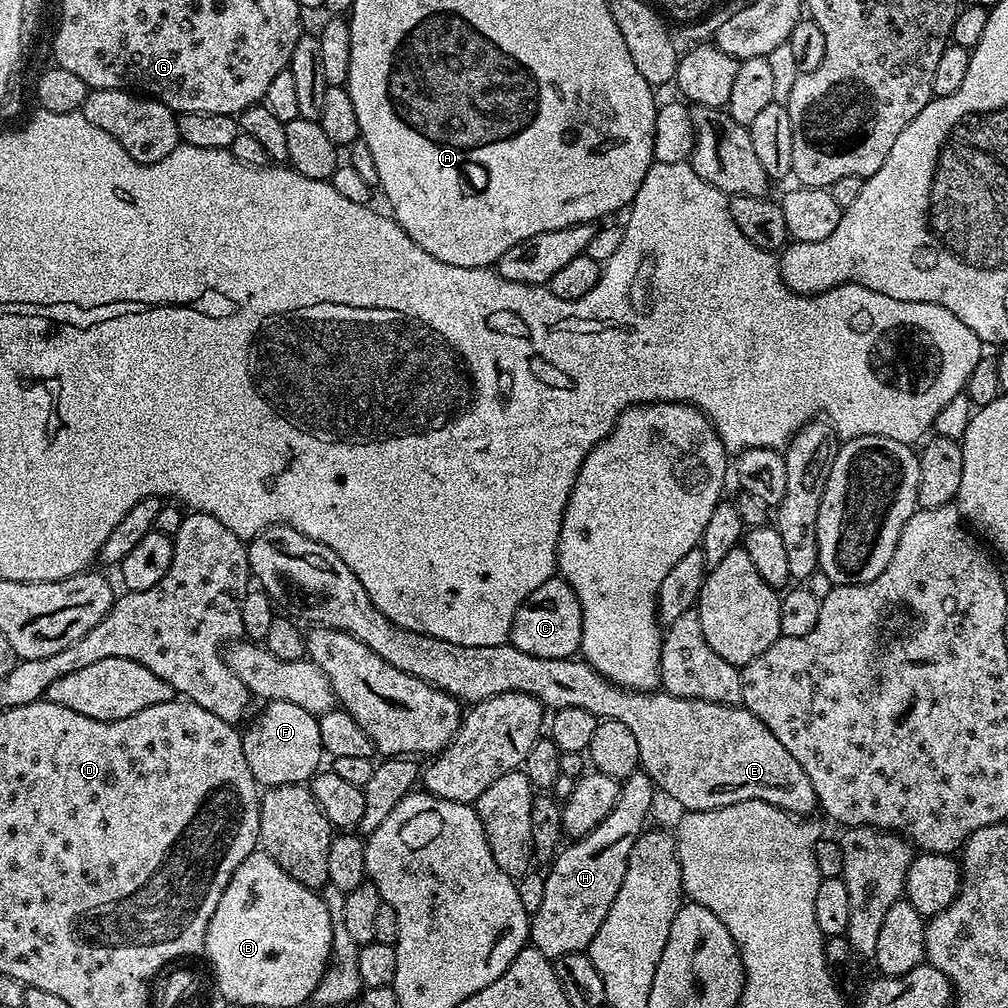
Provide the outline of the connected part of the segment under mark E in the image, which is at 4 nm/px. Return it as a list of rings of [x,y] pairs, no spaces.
[[[286,524],[268,525],[257,536],[247,541],[246,547],[248,571],[254,577],[255,583],[257,580],[260,583],[257,585],[267,592],[279,607],[281,604],[284,607],[281,609],[287,615],[301,621],[309,620],[309,625],[312,626],[337,628],[339,632],[350,634],[366,646],[370,646],[370,650],[374,650],[374,654],[390,662],[390,666],[441,688],[461,702],[475,705],[480,700],[494,698],[495,695],[506,694],[507,691],[521,691],[540,700],[548,710],[582,706],[600,720],[622,722],[634,733],[634,738],[638,742],[640,768],[652,779],[653,785],[663,795],[665,792],[674,803],[681,804],[681,809],[705,812],[722,806],[734,806],[734,802],[761,800],[778,806],[782,811],[790,812],[797,818],[807,817],[812,814],[808,812],[817,811],[814,786],[810,786],[806,770],[798,766],[790,750],[786,750],[786,746],[782,746],[782,742],[778,742],[778,738],[774,738],[774,734],[770,734],[764,723],[746,707],[678,698],[663,690],[630,692],[598,674],[598,670],[590,667],[583,658],[567,660],[534,658],[534,654],[522,654],[522,650],[518,650],[510,642],[498,646],[458,646],[442,638],[411,632],[390,622],[390,618],[386,618],[386,614],[382,614],[382,610],[378,610],[378,606],[370,602],[366,586],[358,582],[354,570],[350,570],[350,566],[346,566],[346,562],[342,562],[342,558],[338,558],[338,554],[334,554],[330,546],[322,546],[322,542],[314,542],[309,536],[303,536],[298,530],[289,528]]]

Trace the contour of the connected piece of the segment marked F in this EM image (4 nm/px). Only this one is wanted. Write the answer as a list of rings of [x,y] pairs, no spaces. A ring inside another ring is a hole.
[[[267,701],[264,708],[252,720],[248,729],[243,729],[246,762],[250,766],[250,774],[254,774],[257,785],[265,789],[283,784],[302,784],[311,781],[317,772],[321,771],[320,759],[325,759],[326,753],[322,746],[322,734],[318,734],[318,719],[311,716],[302,706],[294,706],[290,702]]]

